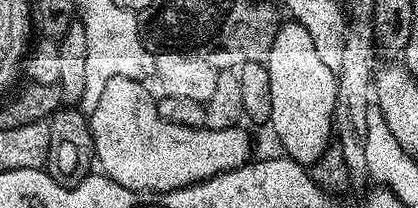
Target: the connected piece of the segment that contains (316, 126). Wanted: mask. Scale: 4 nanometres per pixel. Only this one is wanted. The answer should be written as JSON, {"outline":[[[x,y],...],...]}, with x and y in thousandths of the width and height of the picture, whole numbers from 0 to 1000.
{"outline":[[[689,96],[672,120],[670,149],[656,173],[656,212],[646,212],[646,250],[636,284],[646,346],[646,462],[651,466],[651,582],[646,620],[660,639],[670,702],[687,755],[737,808],[756,779],[785,692],[797,678],[799,630],[794,563],[799,558],[799,481],[804,476],[806,341],[780,327],[775,293],[758,264],[758,236],[742,192],[742,168],[722,115]]]}

